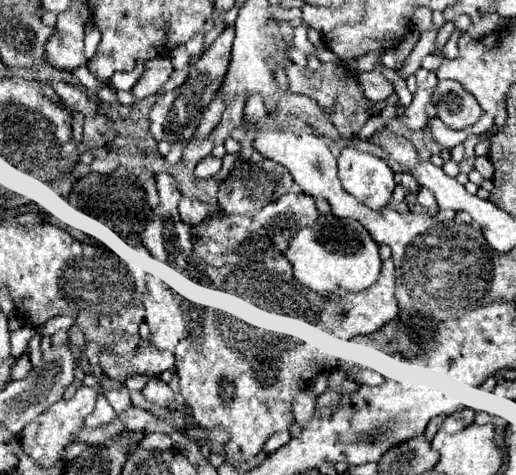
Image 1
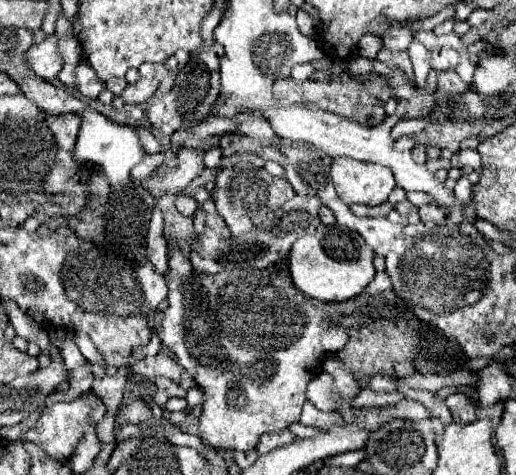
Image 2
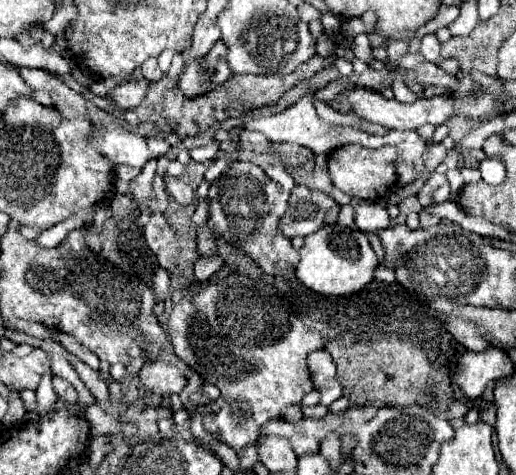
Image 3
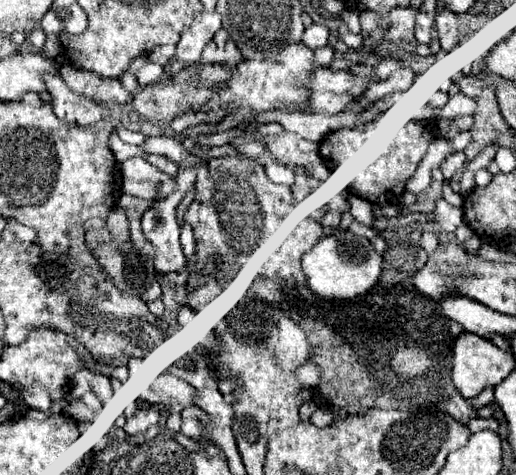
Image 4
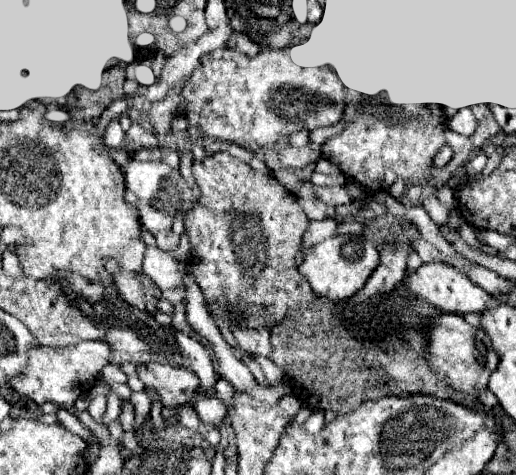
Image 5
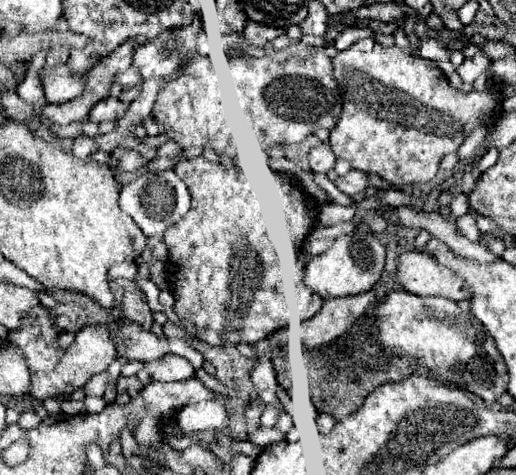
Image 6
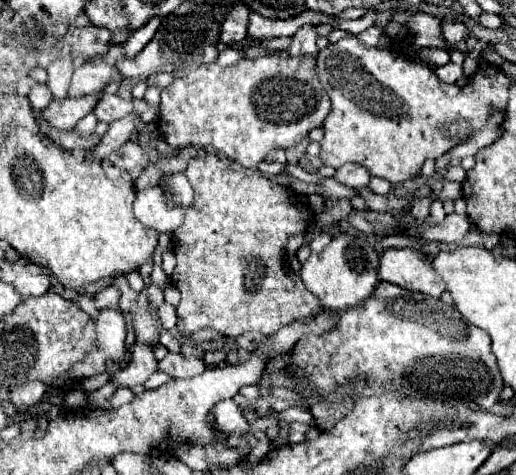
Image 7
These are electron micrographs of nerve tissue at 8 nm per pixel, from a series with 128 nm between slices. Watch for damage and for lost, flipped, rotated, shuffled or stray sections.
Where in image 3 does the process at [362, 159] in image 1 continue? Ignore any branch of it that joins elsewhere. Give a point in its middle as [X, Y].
[369, 175]

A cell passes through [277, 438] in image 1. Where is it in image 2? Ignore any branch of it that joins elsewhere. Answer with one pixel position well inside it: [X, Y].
[274, 439]

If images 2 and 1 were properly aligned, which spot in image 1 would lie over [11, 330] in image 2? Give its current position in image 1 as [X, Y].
[9, 335]

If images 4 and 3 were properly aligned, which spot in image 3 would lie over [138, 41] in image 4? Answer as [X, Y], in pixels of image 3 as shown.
[142, 45]

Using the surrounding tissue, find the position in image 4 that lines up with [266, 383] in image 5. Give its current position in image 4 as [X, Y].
[273, 390]

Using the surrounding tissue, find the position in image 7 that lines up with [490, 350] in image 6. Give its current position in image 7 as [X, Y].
[483, 352]

